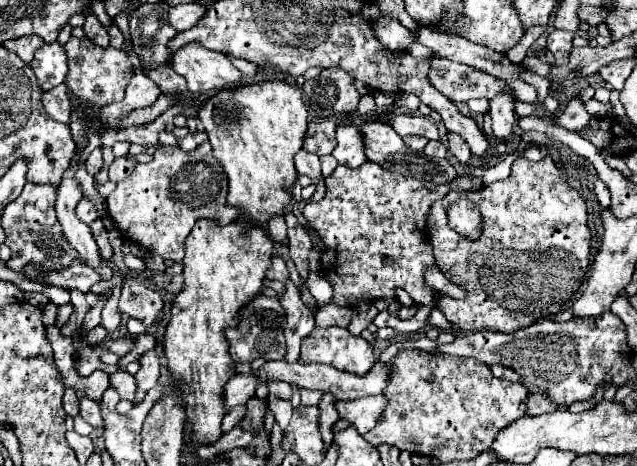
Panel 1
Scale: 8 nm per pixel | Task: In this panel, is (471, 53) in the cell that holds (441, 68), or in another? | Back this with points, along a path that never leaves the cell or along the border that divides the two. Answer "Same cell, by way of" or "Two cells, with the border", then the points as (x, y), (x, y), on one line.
Two cells, with the border (436, 56), (469, 65), (469, 68), (479, 69), (481, 72), (489, 73), (489, 76), (501, 80)

